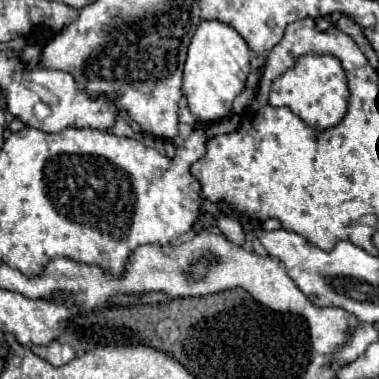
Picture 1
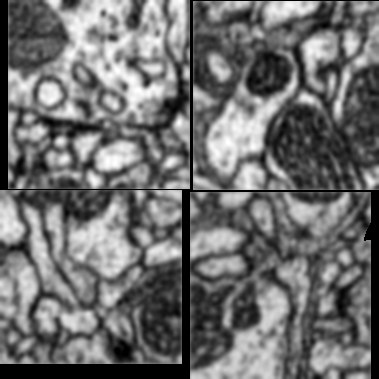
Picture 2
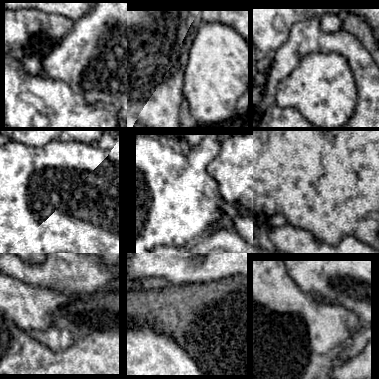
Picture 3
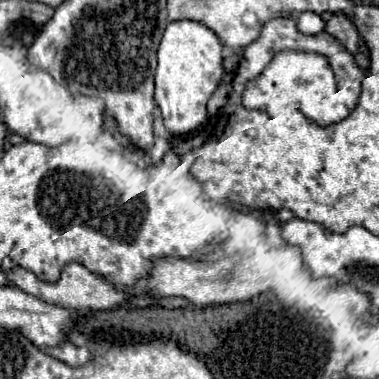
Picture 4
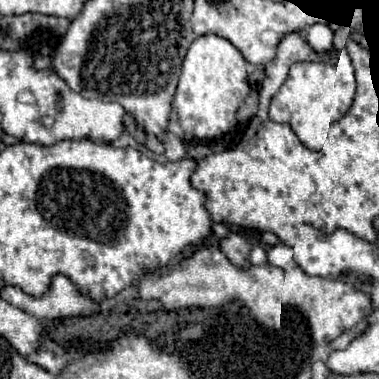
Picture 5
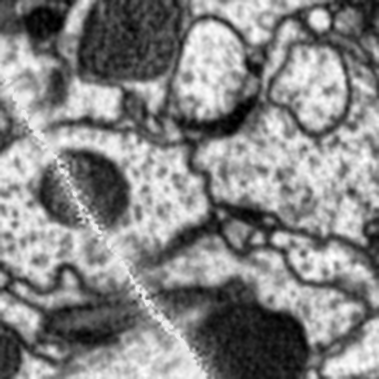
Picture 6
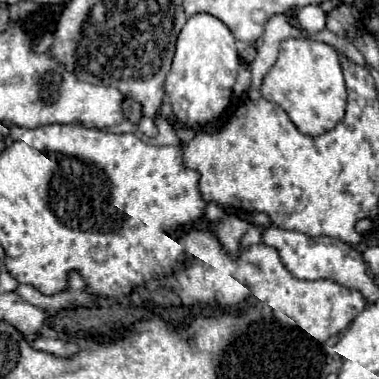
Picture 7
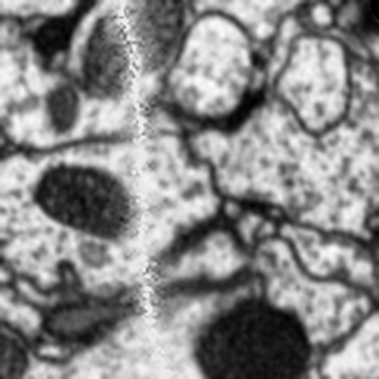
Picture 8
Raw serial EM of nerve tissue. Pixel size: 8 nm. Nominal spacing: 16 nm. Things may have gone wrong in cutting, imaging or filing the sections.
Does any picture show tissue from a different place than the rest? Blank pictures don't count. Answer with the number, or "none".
2

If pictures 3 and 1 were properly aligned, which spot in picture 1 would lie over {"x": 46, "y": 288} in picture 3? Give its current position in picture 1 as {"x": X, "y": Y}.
{"x": 46, "y": 302}

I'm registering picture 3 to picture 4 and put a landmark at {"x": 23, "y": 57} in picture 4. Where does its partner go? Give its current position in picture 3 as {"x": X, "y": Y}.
{"x": 43, "y": 66}

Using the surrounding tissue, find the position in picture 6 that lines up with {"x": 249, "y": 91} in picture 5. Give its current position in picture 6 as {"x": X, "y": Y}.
{"x": 248, "y": 74}

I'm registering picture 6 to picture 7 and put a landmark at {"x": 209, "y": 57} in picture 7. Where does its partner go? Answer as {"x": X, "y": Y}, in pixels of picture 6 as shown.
{"x": 216, "y": 61}

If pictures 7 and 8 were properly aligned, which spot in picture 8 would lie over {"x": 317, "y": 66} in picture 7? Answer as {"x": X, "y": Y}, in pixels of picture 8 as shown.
{"x": 324, "y": 62}

